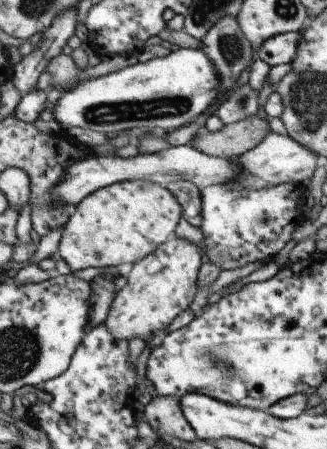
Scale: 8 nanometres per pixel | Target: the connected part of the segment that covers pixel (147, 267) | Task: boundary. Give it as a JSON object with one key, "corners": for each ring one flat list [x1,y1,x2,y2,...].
{"corners":[[172,236,147,258,136,262,127,276,127,285,112,302,106,326,124,340,150,340,156,332,168,332,186,308,191,309,199,293,199,274,203,269,201,250,197,244]]}

